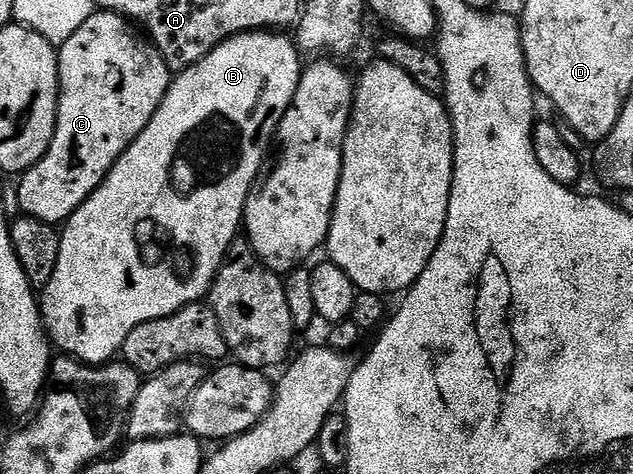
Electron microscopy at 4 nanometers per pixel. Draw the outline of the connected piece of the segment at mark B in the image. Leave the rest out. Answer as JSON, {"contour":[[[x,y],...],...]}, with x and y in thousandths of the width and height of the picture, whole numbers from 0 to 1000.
{"contour":[[[428,61],[385,65],[384,72],[368,74],[349,95],[343,95],[336,112],[330,112],[322,124],[311,129],[299,146],[281,152],[272,165],[270,184],[254,213],[248,238],[242,238],[235,264],[229,264],[229,272],[210,297],[210,306],[204,306],[201,321],[182,342],[180,357],[169,367],[163,386],[114,449],[98,481],[96,542],[90,542],[90,568],[84,568],[77,601],[65,614],[68,696],[74,700],[76,717],[92,738],[93,732],[100,738],[95,743],[123,757],[126,766],[161,770],[177,764],[193,743],[204,703],[210,703],[216,686],[267,669],[302,639],[316,637],[332,616],[365,515],[379,502],[390,420],[397,414],[397,397],[404,392],[417,359],[415,333],[422,327],[422,308],[436,291],[441,259],[463,213],[463,196],[469,196],[472,162],[482,148],[480,135],[472,135],[472,122],[476,110],[468,84],[461,76],[458,82],[453,70],[436,70]]]}

